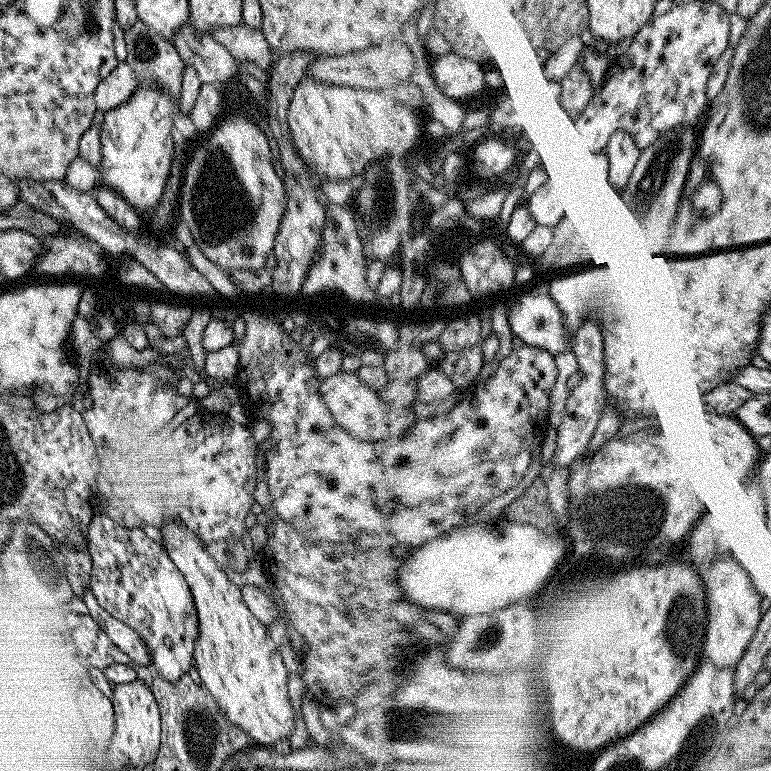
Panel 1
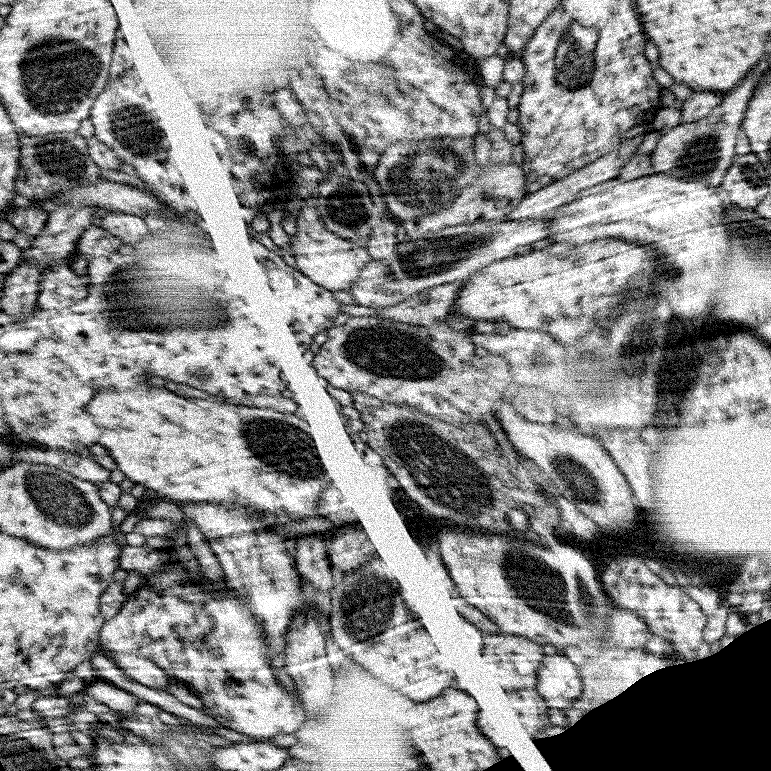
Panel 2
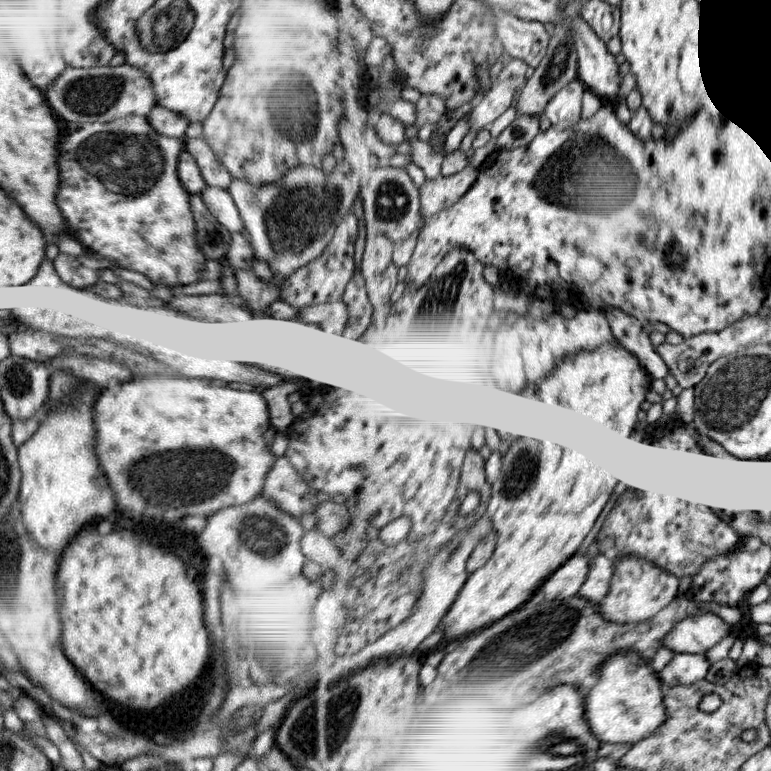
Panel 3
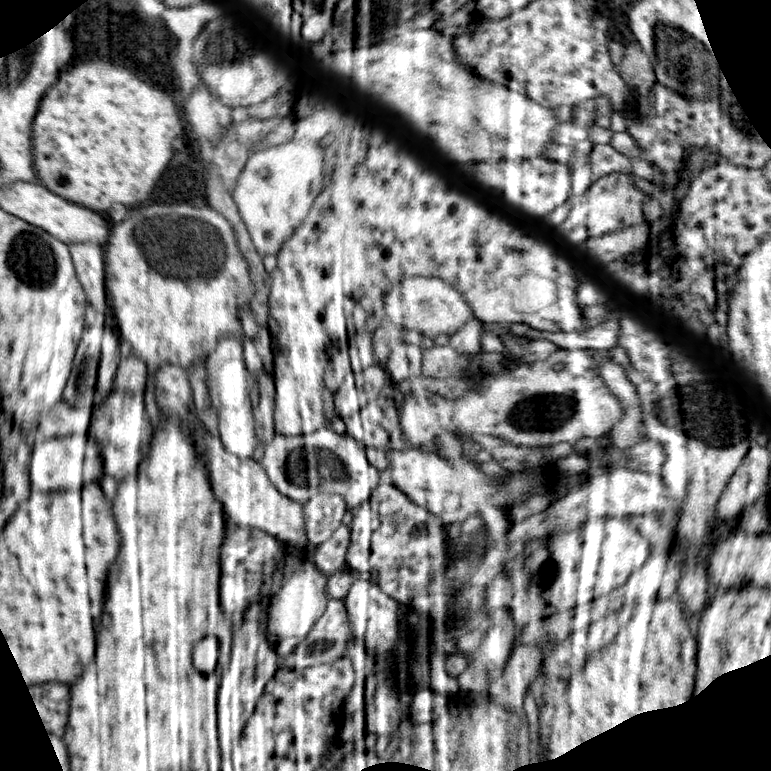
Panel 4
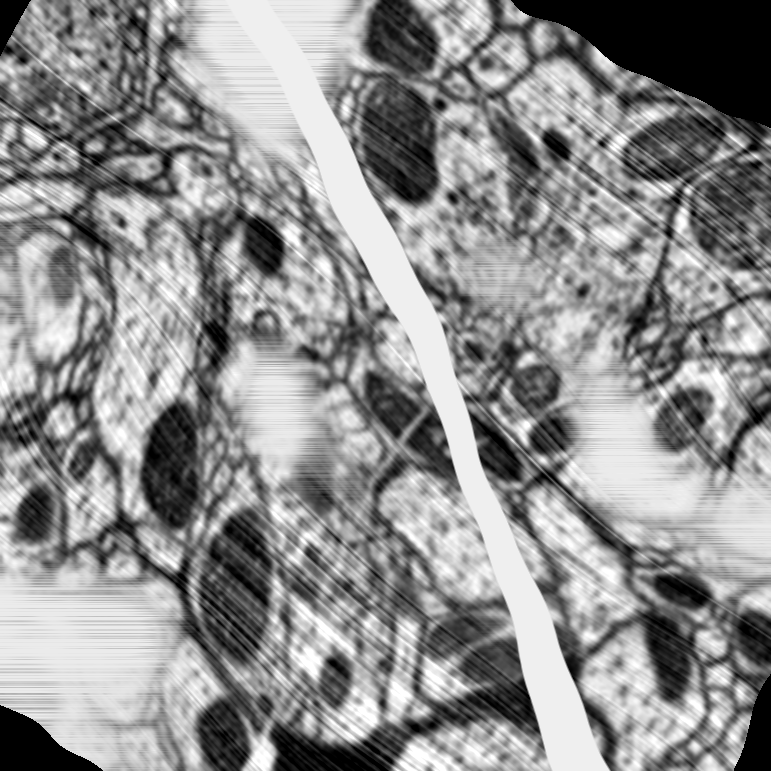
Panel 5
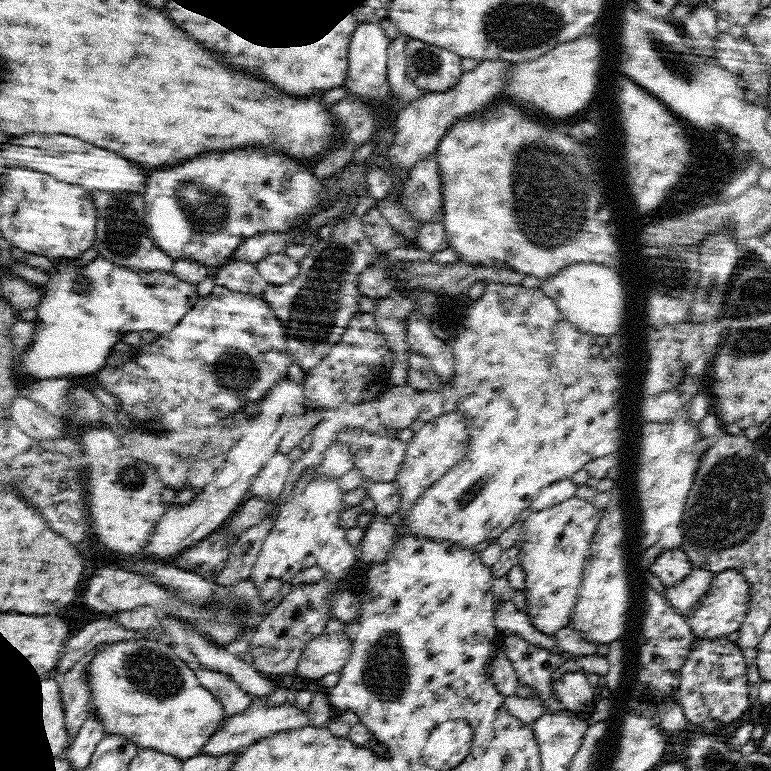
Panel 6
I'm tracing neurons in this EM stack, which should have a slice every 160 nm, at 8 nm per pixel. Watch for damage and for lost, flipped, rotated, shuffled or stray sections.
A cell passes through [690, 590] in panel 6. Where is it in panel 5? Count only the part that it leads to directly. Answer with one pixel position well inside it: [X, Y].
[120, 565]

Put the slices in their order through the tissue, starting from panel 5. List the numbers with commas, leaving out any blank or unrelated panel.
5, 2, 3, 6, 4, 1

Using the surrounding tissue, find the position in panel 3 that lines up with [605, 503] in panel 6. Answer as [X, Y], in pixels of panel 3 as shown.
[504, 470]

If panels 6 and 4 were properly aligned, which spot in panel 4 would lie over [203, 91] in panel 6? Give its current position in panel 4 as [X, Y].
[149, 632]

